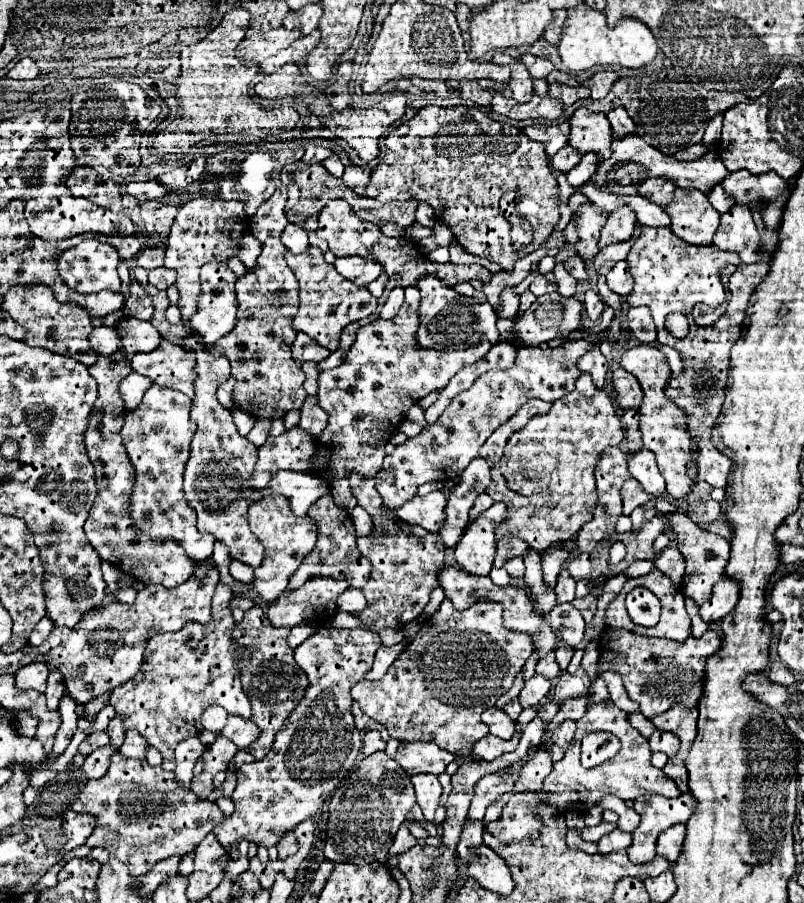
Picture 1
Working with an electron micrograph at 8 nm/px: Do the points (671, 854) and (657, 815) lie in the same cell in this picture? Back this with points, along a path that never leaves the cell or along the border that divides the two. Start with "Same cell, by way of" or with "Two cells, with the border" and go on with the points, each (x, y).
Two cells, with the border (657, 855), (656, 848), (657, 839), (659, 838), (659, 835), (664, 830), (667, 830), (668, 828), (675, 826), (676, 824), (685, 823)

